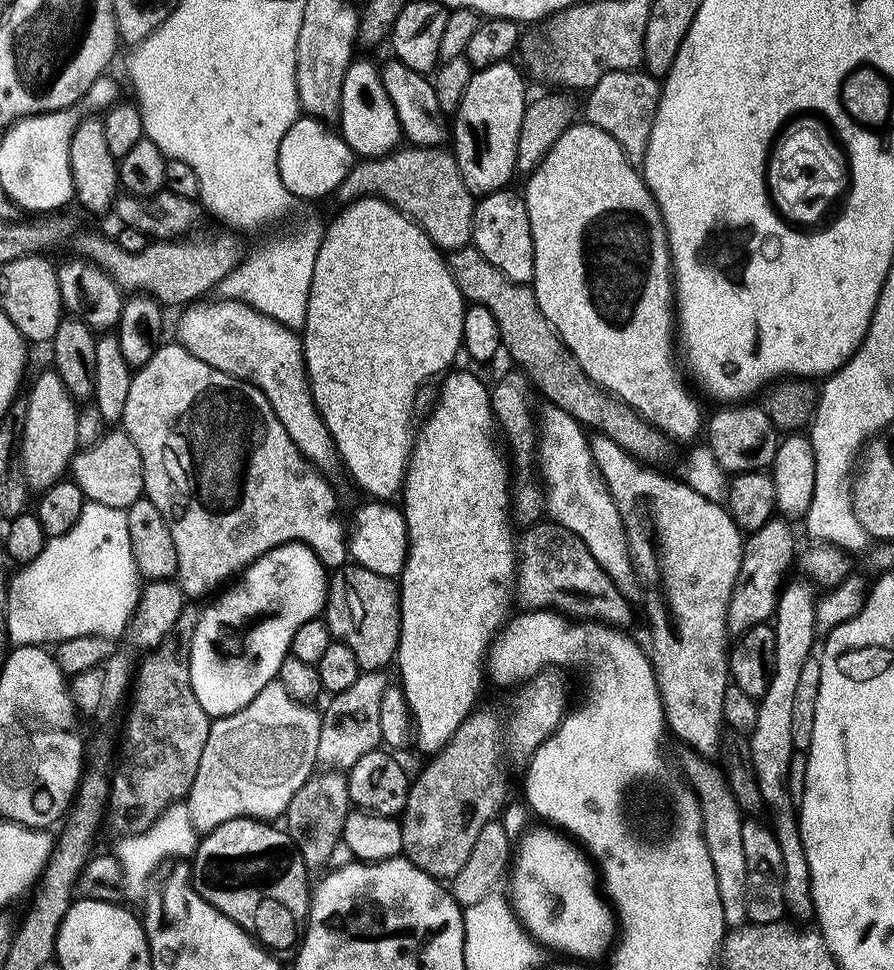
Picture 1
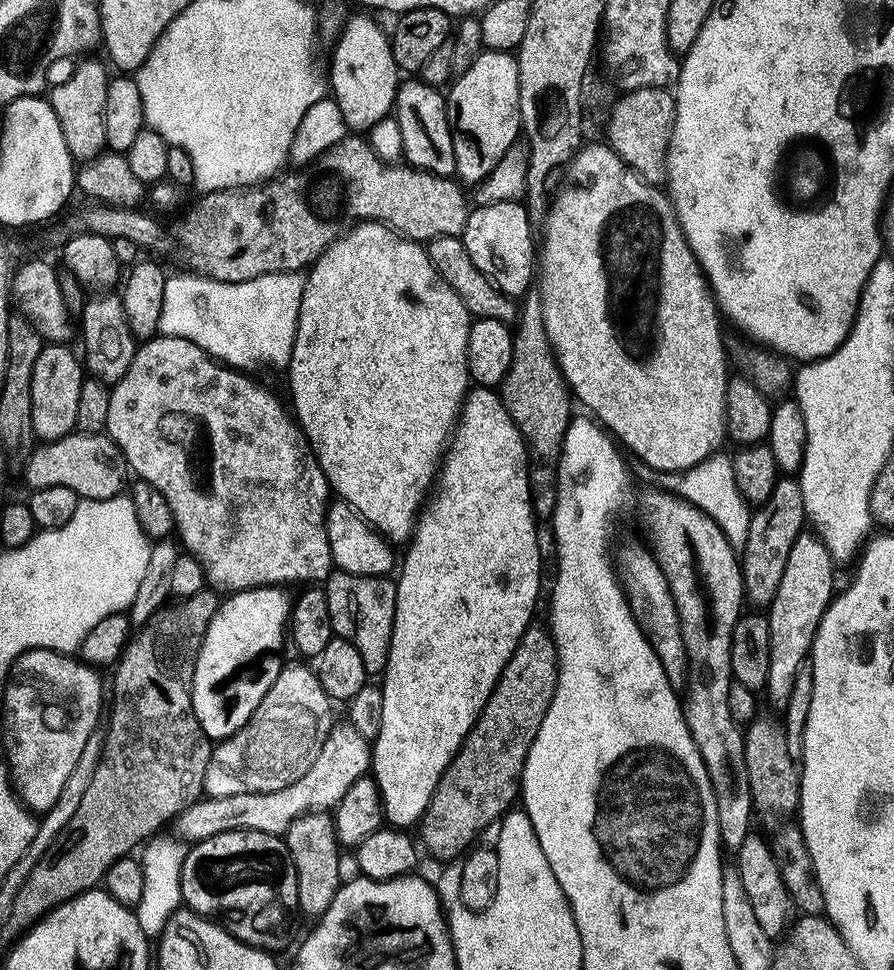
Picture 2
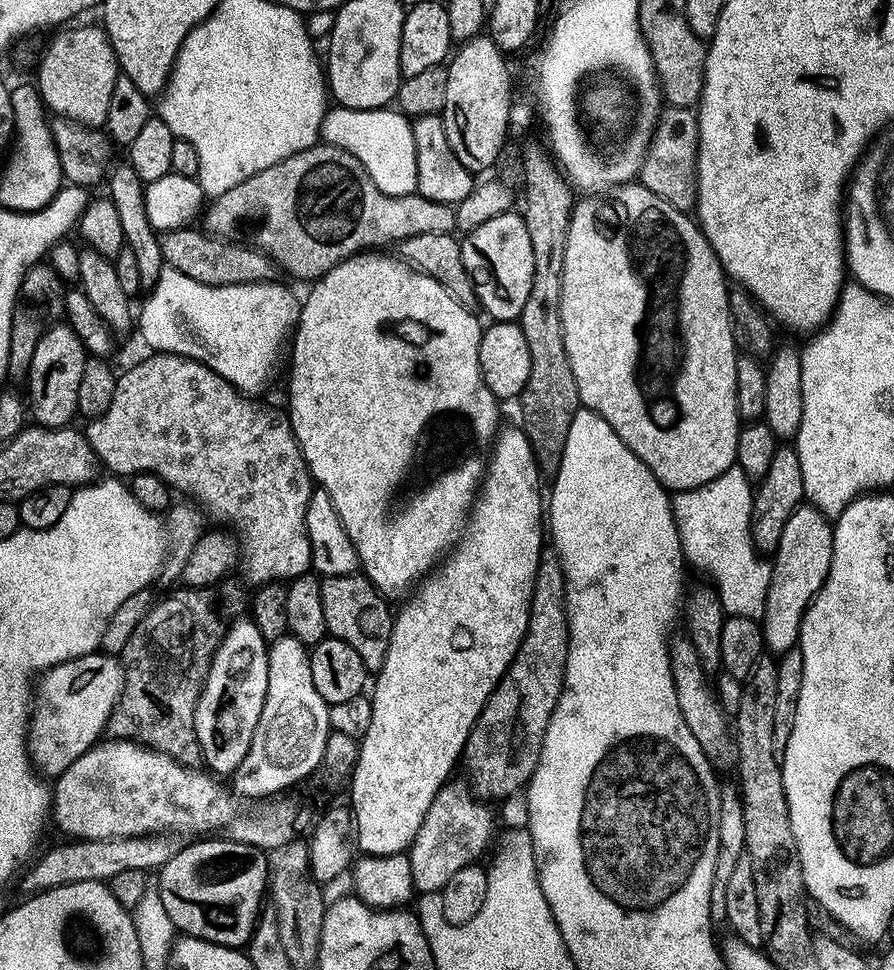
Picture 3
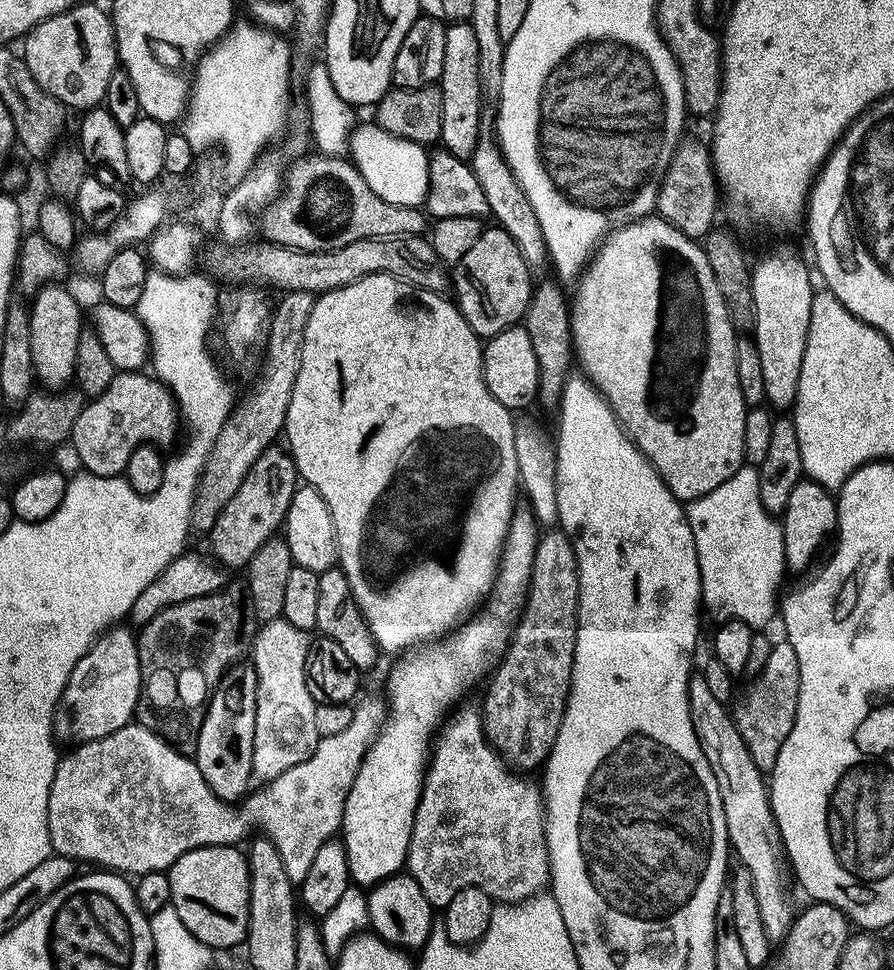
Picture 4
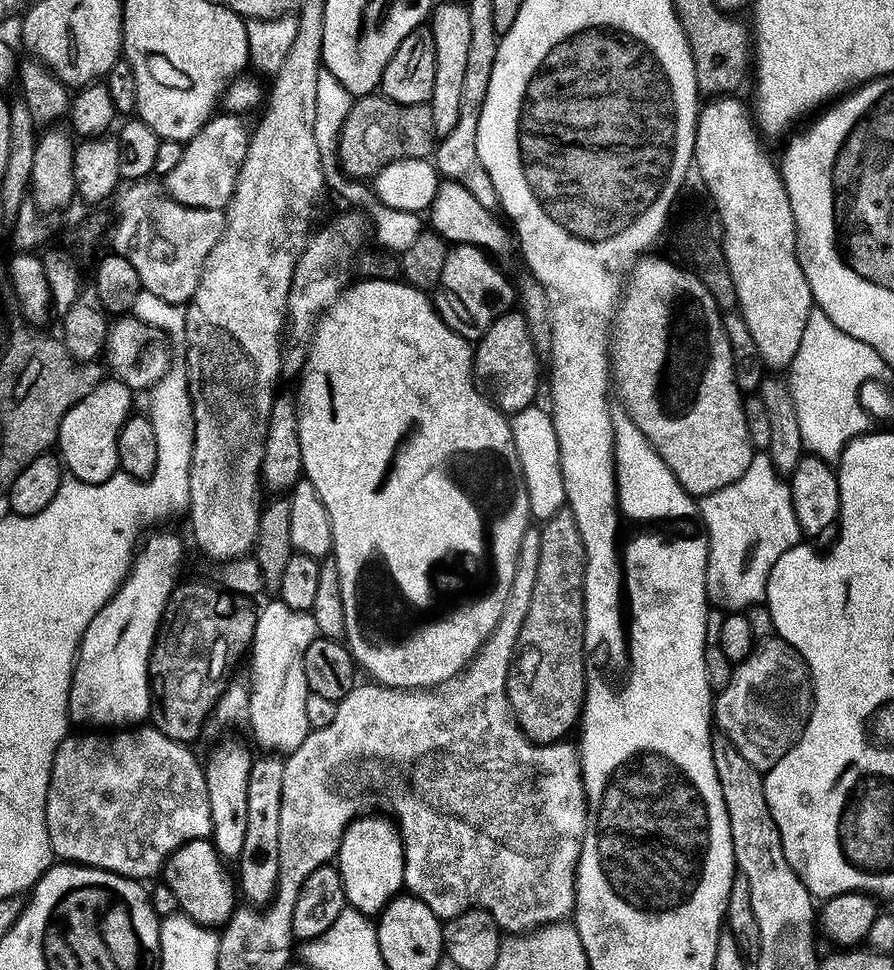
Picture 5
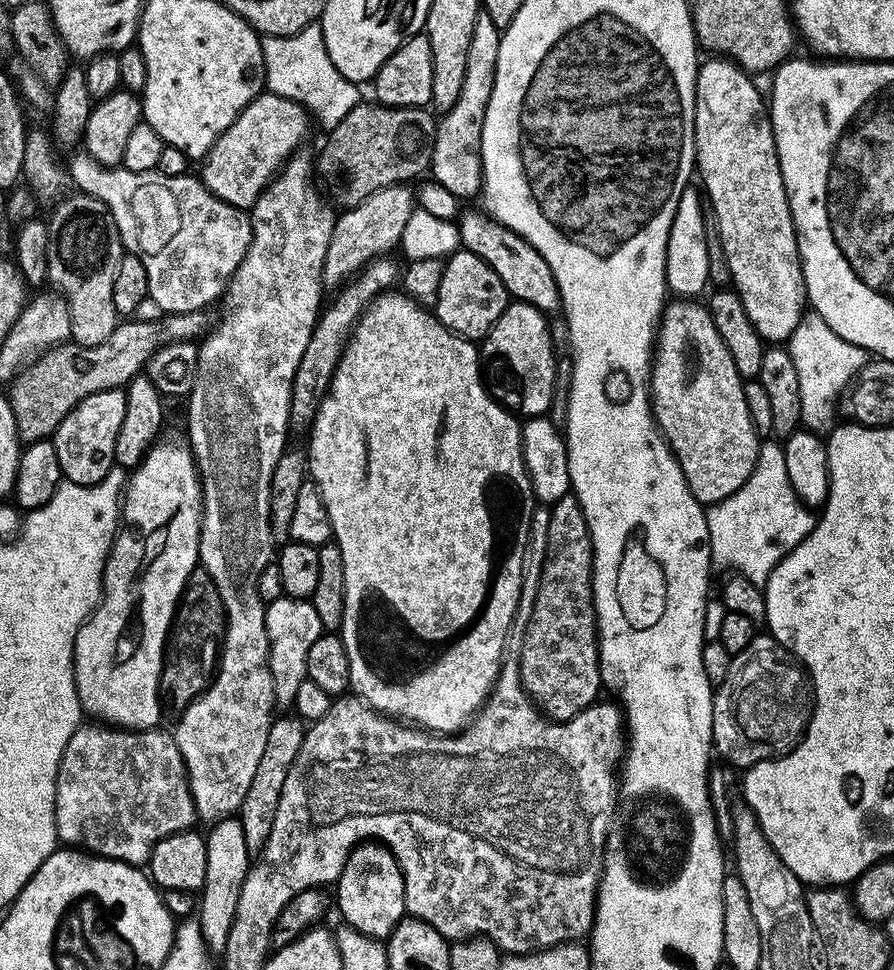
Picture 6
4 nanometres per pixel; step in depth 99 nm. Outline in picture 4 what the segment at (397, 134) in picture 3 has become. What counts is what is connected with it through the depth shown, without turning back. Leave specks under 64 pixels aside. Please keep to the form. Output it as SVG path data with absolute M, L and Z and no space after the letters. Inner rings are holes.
M375 122L357 123L352 129L350 160L370 187L382 190L386 202L407 208L420 208L423 205L428 193L428 156L425 145L398 138Z

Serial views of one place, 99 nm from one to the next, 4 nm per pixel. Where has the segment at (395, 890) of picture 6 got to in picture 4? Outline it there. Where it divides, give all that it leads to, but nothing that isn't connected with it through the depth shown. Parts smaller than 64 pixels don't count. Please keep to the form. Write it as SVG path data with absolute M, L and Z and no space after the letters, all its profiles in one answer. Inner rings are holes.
M527 506L517 507L512 513L504 546L500 549L500 567L496 570L494 591L487 597L483 607L431 646L420 646L401 655L397 659L401 660L389 670L386 719L380 725L380 731L372 745L368 747L362 766L354 778L354 786L350 786L350 794L344 807L342 843L348 855L348 869L353 885L373 886L397 875L405 867L416 807L420 801L420 791L424 788L424 773L430 759L430 741L441 727L449 709L460 702L455 700L462 699L464 692L470 691L472 683L483 674L488 659L491 656L499 658L504 655L512 638L512 629L516 627L524 602L528 599L528 583L532 577L537 539L538 525L532 509Z

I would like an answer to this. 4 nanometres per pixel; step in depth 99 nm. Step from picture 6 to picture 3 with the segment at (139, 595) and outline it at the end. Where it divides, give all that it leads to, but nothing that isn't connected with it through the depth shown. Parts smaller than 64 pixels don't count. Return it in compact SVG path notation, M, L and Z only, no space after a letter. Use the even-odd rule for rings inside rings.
M99 650L55 664L39 677L28 725L28 755L41 777L62 775L73 762L82 758L82 754L86 754L86 750L98 743L105 735L108 719L123 689L121 661Z

